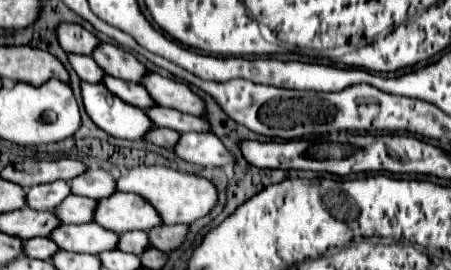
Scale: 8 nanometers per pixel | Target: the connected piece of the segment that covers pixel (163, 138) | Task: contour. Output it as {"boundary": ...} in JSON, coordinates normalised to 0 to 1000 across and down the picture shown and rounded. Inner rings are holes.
{"boundary":[[[341,474],[341,489],[333,489],[333,504],[324,519],[346,541],[359,541],[359,548],[386,548],[399,519],[399,489],[386,489],[377,474]]]}

